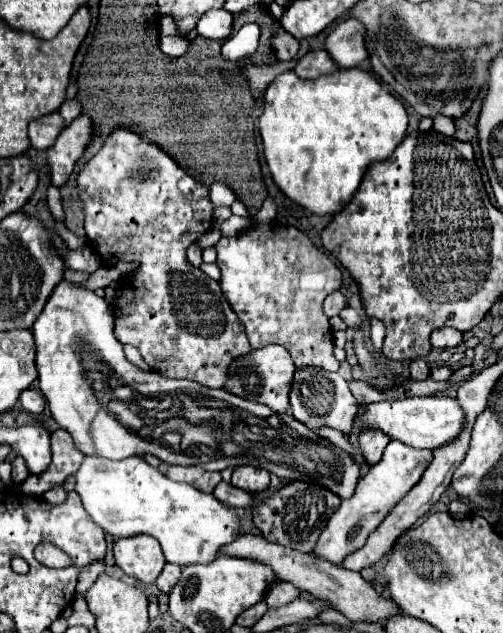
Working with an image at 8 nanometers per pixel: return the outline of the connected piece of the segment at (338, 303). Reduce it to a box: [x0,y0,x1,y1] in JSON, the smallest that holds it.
[324,292,346,318]

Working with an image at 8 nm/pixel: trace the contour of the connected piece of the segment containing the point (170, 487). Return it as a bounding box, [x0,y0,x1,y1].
[74,456,240,568]

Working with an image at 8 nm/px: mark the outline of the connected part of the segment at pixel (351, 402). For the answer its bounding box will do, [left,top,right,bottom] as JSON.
[290,368,358,436]

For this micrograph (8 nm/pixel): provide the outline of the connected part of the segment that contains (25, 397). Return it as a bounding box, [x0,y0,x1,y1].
[20,390,44,414]

